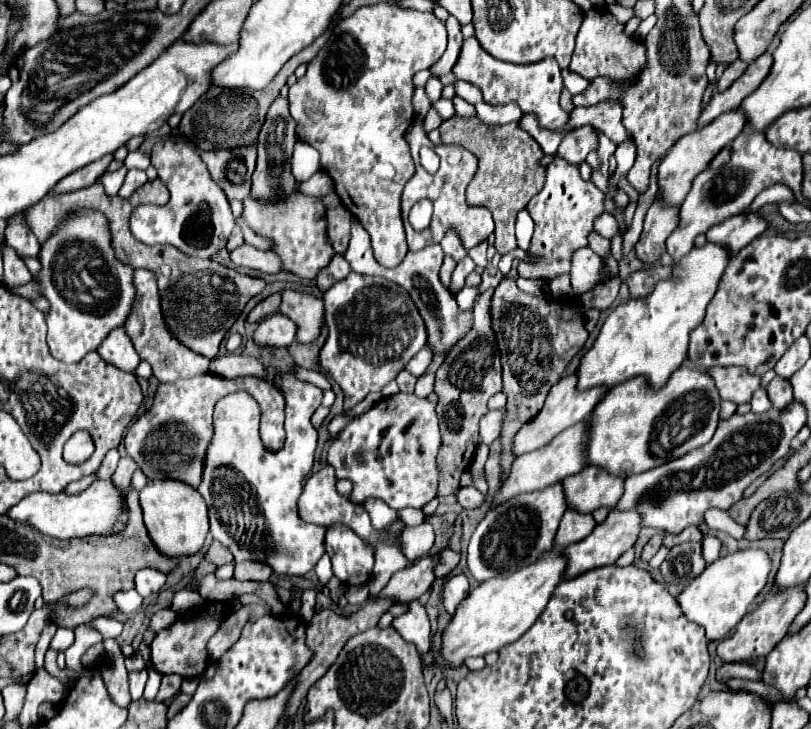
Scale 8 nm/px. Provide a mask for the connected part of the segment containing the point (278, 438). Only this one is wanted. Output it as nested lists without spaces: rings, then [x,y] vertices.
[[[201,374],[201,376],[189,378],[189,380],[159,384],[159,388],[153,396],[151,408],[145,414],[141,414],[127,430],[127,436],[123,440],[127,454],[137,462],[139,470],[149,480],[171,478],[171,480],[181,480],[181,482],[197,488],[201,484],[201,476],[203,476],[203,456],[205,456],[205,452],[211,444],[211,436],[213,436],[213,408],[221,400],[221,396],[225,396],[229,392],[237,392],[237,390],[245,390],[249,394],[253,394],[253,398],[259,398],[259,406],[263,412],[259,436],[267,450],[277,452],[285,440],[283,394],[267,380],[259,380],[253,376],[221,378],[215,374]]]

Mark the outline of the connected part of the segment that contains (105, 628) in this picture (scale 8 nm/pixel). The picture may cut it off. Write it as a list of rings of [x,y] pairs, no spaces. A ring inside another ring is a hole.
[[[97,617],[90,622],[103,635],[103,641],[116,638],[123,630],[124,624],[116,619]]]

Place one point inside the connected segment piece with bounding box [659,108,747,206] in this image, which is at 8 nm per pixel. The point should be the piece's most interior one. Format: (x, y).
(691, 154)

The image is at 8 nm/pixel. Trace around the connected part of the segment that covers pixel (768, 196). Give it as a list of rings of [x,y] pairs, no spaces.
[[[775,184],[775,186],[769,186],[763,190],[763,196],[759,200],[753,200],[753,204],[745,210],[745,212],[757,212],[761,210],[763,206],[767,204],[775,204],[775,202],[781,202],[781,200],[795,200],[791,190],[783,184]]]

